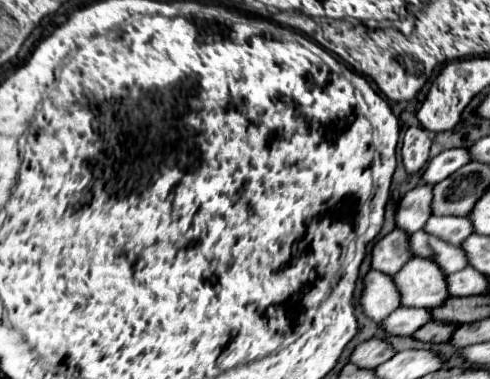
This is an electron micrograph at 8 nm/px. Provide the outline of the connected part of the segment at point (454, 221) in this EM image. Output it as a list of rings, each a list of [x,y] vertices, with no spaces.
[[[435,216],[425,224],[425,232],[457,246],[457,242],[463,242],[469,234],[473,234],[473,228],[467,216]]]

